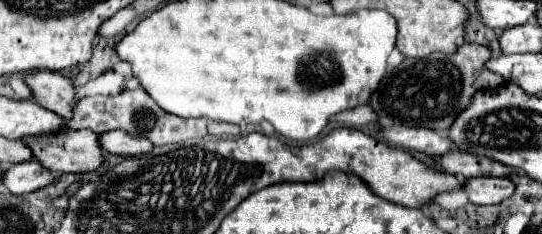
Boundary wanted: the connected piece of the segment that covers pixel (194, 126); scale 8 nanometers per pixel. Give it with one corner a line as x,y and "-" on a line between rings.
142,88
124,90
116,96
84,96
74,104
74,116
66,120
66,128
90,128
96,134
122,128
136,138
146,138
154,146
170,144
170,142
184,142
188,138
202,138
208,134
204,118
180,118
170,116
164,112

